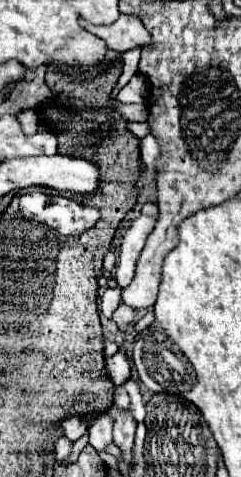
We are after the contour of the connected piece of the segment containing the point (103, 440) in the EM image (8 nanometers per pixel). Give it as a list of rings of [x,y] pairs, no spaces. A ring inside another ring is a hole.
[[[103,413],[88,429],[89,443],[97,449],[97,451],[105,451],[111,443],[113,418],[107,413]]]

